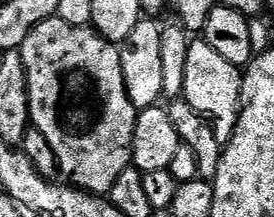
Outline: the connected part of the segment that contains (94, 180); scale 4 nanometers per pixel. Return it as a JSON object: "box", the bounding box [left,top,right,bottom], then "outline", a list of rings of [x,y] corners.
{"box":[21,17,137,197],"outline":[[[52,17],[41,21],[29,32],[23,41],[21,50],[23,52],[25,73],[27,74],[27,104],[31,110],[31,123],[44,135],[45,141],[49,141],[49,146],[53,148],[53,153],[59,162],[60,172],[65,176],[65,179],[67,175],[66,182],[89,195],[96,197],[110,196],[113,183],[117,181],[117,177],[121,177],[123,170],[132,166],[131,142],[133,141],[133,129],[135,128],[135,117],[137,114],[134,105],[129,101],[129,93],[125,89],[125,77],[121,73],[119,47],[108,39],[102,39],[98,31],[91,27],[65,25],[65,21],[61,21],[58,17]]]}

